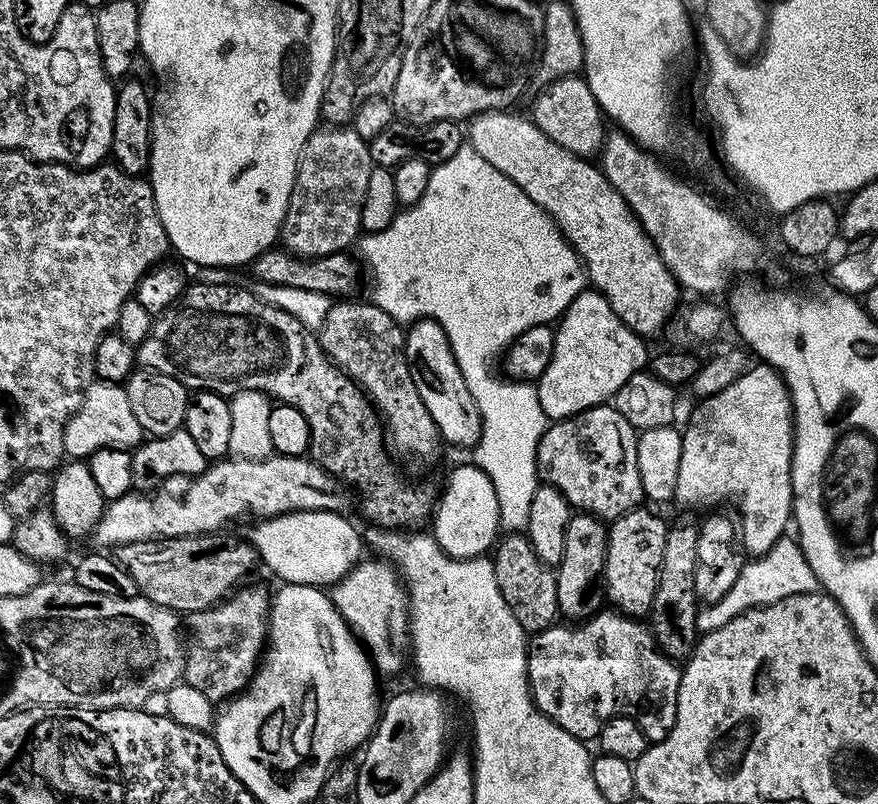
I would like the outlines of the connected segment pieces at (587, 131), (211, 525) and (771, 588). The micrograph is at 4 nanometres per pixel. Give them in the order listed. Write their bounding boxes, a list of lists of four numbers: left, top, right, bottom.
[[530,75,606,158],[90,454,348,550],[696,534,819,633]]

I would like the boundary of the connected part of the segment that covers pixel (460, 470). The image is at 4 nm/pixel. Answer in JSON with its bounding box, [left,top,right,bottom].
[430,463,500,559]

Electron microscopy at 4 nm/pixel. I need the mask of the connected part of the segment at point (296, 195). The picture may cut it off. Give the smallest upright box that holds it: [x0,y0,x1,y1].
[280,127,373,260]

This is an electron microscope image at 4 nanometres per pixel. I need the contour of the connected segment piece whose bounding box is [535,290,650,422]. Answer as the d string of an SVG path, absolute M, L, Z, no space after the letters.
M595 290L579 292L554 331L552 357L535 385L545 417L552 422L608 404L613 394L622 390L626 378L641 371L650 360L647 343L620 321L610 302Z

